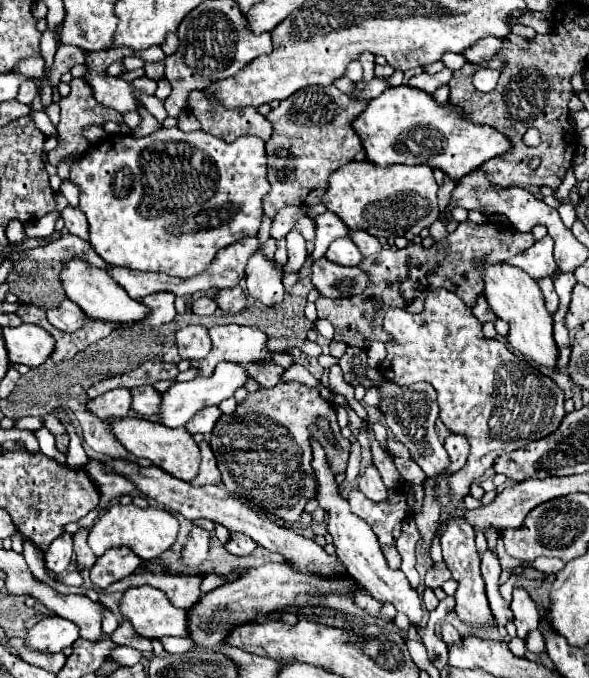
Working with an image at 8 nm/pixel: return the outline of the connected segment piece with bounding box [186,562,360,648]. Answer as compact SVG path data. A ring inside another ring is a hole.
M262 564L254 570L244 572L230 584L222 584L216 590L202 594L200 600L188 610L188 632L194 648L214 648L224 636L238 624L266 620L268 614L280 612L286 606L328 606L358 614L360 610L350 602L350 582L318 582L310 574L298 574L290 570L290 564Z

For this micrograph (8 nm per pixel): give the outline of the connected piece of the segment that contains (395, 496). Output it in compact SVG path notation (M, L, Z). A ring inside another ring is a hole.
M352 488L348 494L350 508L354 514L374 530L380 548L388 562L388 568L400 568L400 554L396 550L396 540L402 532L402 520L408 516L408 502L402 488L388 488L388 498L384 502L372 502L360 490Z

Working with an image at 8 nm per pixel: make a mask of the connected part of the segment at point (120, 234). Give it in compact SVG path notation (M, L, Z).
M174 126L144 138L130 134L106 136L72 162L70 180L80 188L78 208L90 224L90 244L102 260L112 266L190 278L206 270L220 248L258 232L264 212L262 198L270 190L266 172L266 150L260 138L242 136L228 144L204 130L182 132Z

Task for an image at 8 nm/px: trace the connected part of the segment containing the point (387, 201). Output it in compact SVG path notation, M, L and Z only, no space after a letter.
M348 162L332 176L322 204L334 212L348 230L366 230L376 238L404 236L406 232L418 236L422 228L436 222L438 184L430 166L370 166L368 162Z

